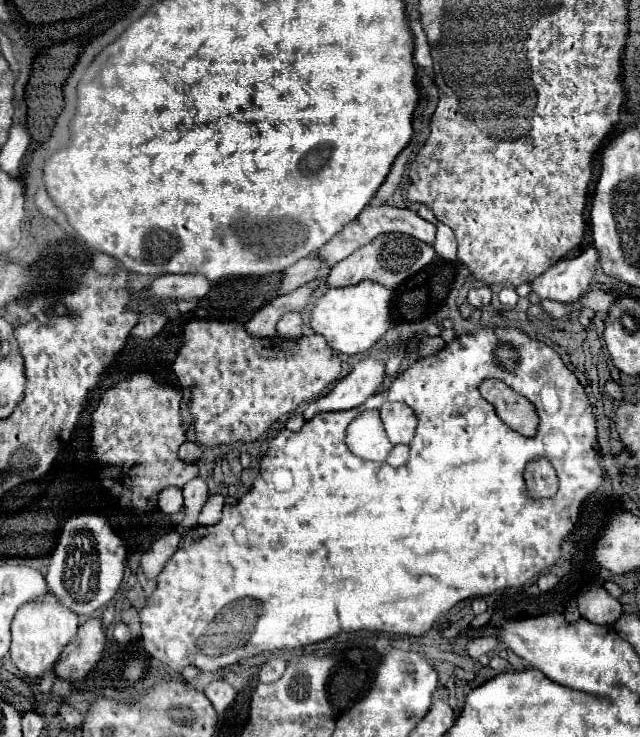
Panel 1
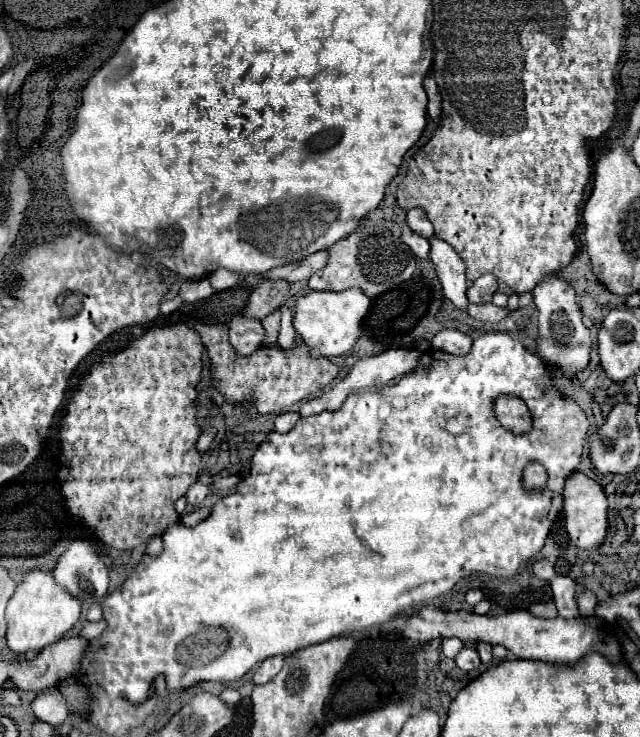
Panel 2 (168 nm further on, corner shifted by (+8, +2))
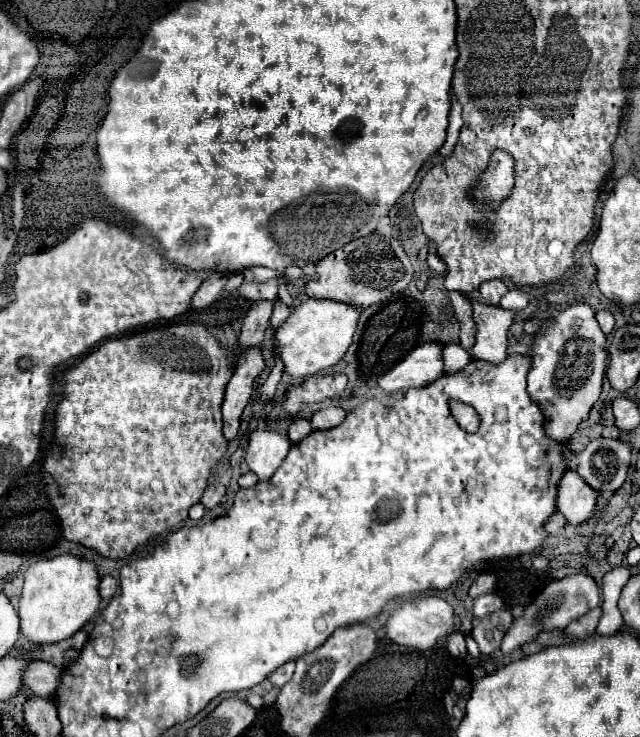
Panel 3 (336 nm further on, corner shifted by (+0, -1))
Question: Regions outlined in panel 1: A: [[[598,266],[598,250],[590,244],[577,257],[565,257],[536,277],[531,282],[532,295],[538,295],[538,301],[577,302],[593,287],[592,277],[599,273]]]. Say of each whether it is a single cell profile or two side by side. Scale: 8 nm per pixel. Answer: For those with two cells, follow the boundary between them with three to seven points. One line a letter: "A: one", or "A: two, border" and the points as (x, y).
A: one

